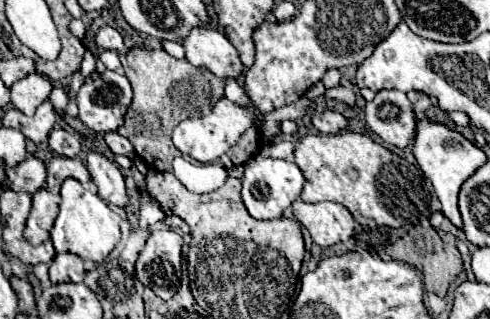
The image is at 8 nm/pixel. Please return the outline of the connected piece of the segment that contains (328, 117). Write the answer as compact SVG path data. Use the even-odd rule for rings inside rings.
M325 111L321 115L313 115L311 121L319 133L339 133L349 125L349 121L337 111Z

